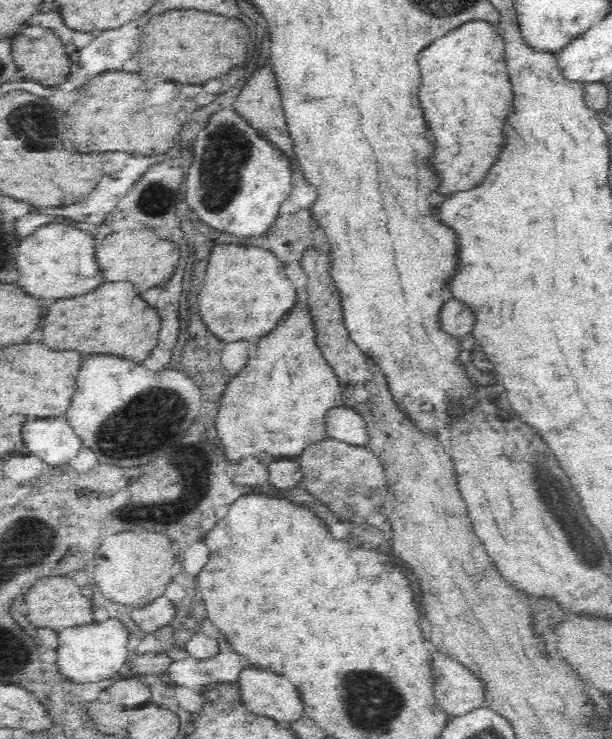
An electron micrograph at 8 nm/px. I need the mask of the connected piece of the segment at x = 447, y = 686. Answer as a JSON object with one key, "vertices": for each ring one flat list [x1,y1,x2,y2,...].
{"vertices":[[437,650,430,658,432,658,431,666,435,678,435,697,444,712,450,717,460,716,460,714,470,712,478,705,484,705,486,687,474,672,442,650]]}

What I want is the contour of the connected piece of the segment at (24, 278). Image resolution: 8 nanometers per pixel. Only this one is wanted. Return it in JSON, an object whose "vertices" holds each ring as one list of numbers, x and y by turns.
{"vertices":[[48,224,26,236,18,246,18,286,30,296,38,298,72,298,92,292,104,282,96,266,96,242,94,236,72,228,68,224]]}

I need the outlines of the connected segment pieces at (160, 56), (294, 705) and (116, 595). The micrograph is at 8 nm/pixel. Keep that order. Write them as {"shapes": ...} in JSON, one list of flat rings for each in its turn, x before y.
{"shapes":[[[170,10,154,16,144,26,140,44,140,68,136,68,136,74,144,80,148,92,156,92,156,84,180,84,180,100,191,99,202,91,207,80,218,78,220,74,226,74,236,64,240,64,246,58,246,44,248,28,236,18,224,18,198,10]],[[244,668,238,676,237,690,240,703,253,715,292,723,302,716,302,704,296,686,284,676,266,670]],[[118,532,104,538,96,550,96,570,94,578,102,594,114,602,133,607,152,602,164,595,173,579,172,566,176,562,174,552,170,550,170,538,158,532]]]}

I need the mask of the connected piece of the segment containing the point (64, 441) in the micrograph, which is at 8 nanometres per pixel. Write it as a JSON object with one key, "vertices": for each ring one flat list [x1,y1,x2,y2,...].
{"vertices":[[66,416,40,418,24,424,22,438,28,450,48,466,64,466,82,448,82,440,68,426]]}

